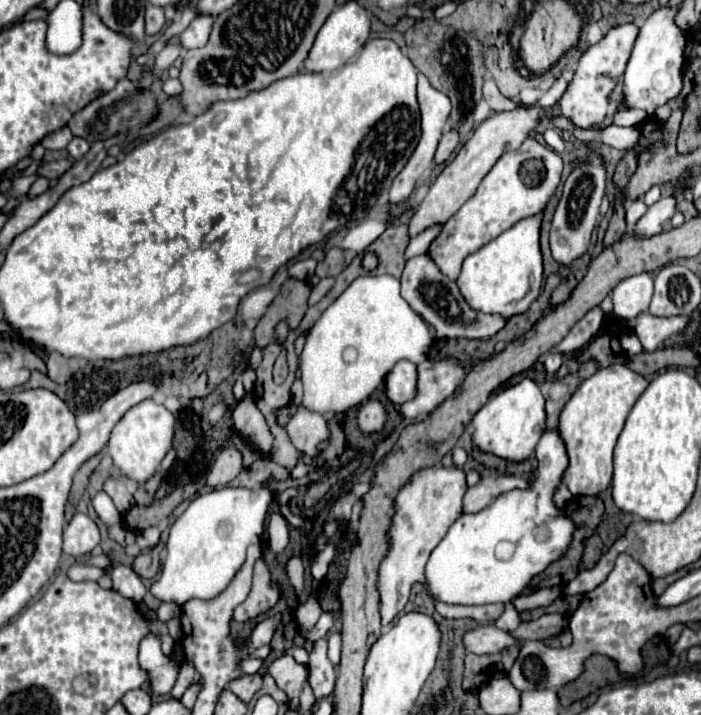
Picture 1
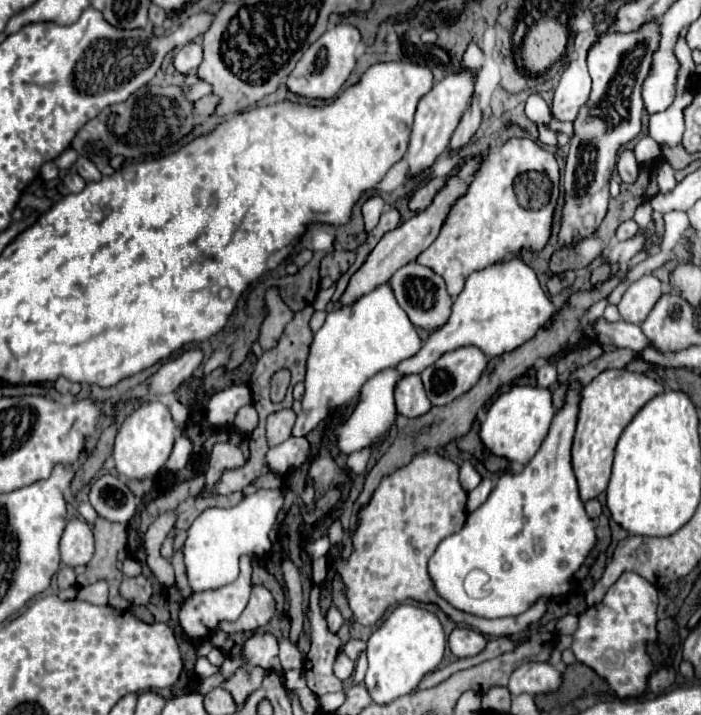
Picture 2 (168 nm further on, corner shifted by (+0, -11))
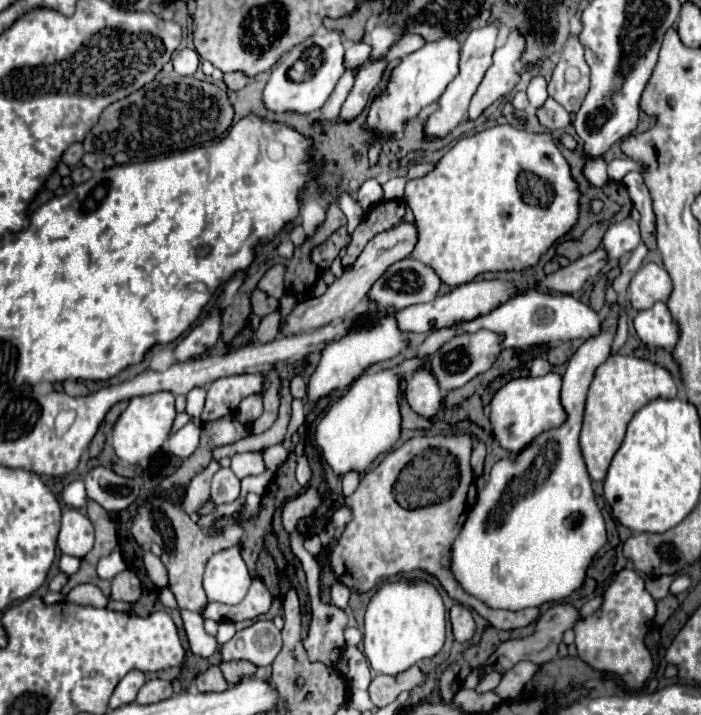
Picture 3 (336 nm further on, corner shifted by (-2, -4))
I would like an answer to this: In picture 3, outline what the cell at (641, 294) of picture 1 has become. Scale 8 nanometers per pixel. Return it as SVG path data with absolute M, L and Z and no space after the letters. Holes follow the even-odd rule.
M653 262L639 268L629 284L629 300L635 310L647 310L659 300L667 300L671 294L671 278L663 266Z

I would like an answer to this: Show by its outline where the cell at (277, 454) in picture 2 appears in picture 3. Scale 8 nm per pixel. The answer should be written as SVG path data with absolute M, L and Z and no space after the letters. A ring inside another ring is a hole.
M263 452L235 454L235 456L231 458L231 470L235 472L237 478L245 478L245 476L251 476L251 474L261 474L261 472L265 472Z

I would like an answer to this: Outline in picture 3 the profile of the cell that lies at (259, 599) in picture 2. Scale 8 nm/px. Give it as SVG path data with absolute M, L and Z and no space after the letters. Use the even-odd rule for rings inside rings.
M253 580L247 596L235 604L235 606L227 606L227 604L207 604L207 608L203 610L203 618L211 618L215 622L239 622L239 620L253 620L259 618L263 614L269 612L273 602L271 592L265 588L265 584L261 580Z

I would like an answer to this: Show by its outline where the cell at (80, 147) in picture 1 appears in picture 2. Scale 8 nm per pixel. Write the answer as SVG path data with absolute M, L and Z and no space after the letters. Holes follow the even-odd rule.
M79 157L79 159L77 159L75 169L77 169L77 173L79 173L85 181L99 181L99 179L101 179L99 169L97 169L89 159L85 159L85 157Z

